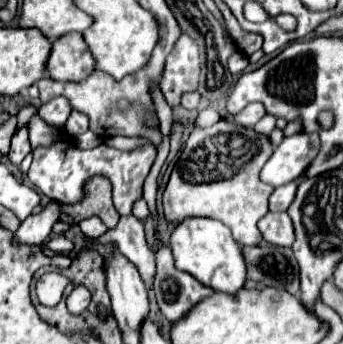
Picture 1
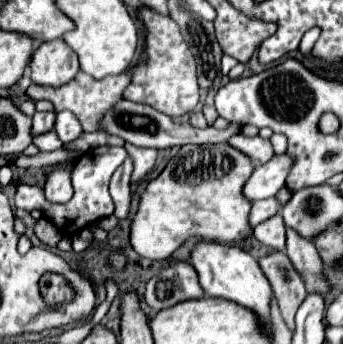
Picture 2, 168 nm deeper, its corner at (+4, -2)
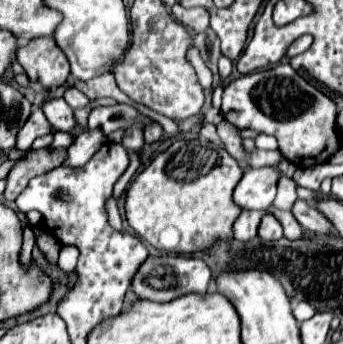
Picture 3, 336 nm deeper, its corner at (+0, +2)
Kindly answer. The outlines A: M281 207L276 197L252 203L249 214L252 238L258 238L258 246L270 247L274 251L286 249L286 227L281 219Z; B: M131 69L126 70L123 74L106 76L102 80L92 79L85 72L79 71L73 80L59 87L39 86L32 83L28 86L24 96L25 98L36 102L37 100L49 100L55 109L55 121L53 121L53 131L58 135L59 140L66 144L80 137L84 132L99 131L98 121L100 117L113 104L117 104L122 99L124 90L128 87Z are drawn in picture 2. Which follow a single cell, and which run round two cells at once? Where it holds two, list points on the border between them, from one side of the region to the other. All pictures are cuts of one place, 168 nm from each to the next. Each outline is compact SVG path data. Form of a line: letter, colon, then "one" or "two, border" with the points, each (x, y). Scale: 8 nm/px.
A: two, border (279, 213), (267, 217), (253, 228)
B: two, border (56, 113), (60, 110), (68, 109), (75, 116), (83, 130)

